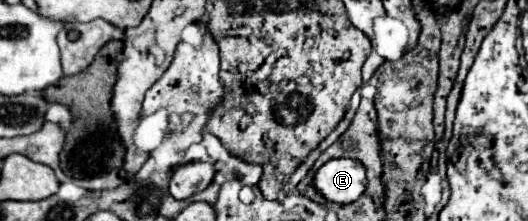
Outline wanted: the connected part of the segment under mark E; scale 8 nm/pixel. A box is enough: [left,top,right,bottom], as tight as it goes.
[312,159,366,205]

